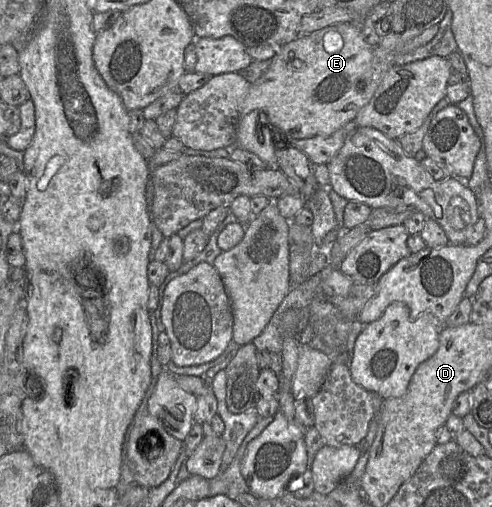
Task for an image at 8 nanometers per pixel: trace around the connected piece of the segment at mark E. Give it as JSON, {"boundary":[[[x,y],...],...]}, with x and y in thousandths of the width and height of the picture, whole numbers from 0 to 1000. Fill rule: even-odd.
{"boundary":[[[701,43],[677,47],[573,89],[551,116],[541,142],[510,164],[490,209],[478,288],[526,308],[543,331],[565,333],[559,308],[569,268],[583,274],[622,274],[667,268],[720,239],[726,223],[750,203],[780,148],[797,130],[762,124],[758,91],[738,75],[734,51]]]}

